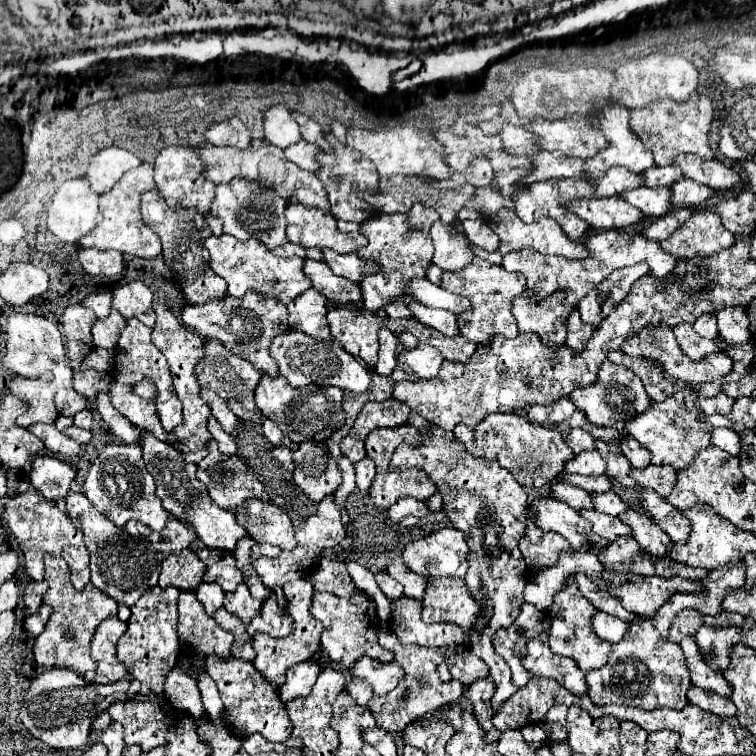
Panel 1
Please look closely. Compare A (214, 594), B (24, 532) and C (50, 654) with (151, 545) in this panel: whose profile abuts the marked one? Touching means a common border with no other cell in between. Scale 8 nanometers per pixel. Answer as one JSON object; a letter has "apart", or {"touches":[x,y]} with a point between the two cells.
{"A":"apart","B":{"touches":[89,555]},"C":{"touches":[104,592]}}

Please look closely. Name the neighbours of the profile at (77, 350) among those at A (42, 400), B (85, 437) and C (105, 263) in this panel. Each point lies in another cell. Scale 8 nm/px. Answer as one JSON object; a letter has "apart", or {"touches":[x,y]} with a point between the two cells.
{"A":"apart","B":"apart","C":"apart"}

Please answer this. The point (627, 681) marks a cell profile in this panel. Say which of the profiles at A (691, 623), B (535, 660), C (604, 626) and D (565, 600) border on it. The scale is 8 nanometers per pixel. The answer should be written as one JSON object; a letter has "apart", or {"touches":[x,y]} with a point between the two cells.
{"A":{"touches":[674,618]},"B":{"touches":[586,683]},"C":{"touches":[623,635]},"D":{"touches":[606,660]}}

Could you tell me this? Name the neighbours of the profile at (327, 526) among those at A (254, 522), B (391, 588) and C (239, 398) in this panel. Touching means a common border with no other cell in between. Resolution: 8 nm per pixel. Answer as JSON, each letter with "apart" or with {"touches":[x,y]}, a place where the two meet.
{"A":{"touches":[296,543]},"B":"apart","C":"apart"}

